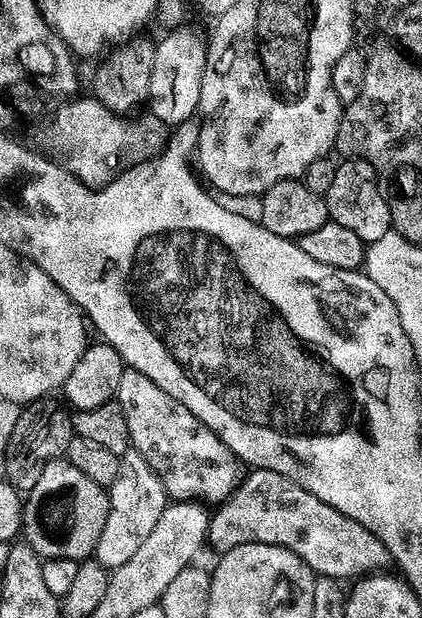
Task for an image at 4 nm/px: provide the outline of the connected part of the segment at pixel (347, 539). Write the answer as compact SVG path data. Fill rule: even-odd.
M257 469L251 470L238 488L217 504L210 517L208 543L218 553L236 549L241 543L283 547L296 553L311 571L339 581L381 572L392 563L388 549L364 525L352 521L352 517L344 517L332 505L324 505L320 497L312 497L296 481L280 473Z

